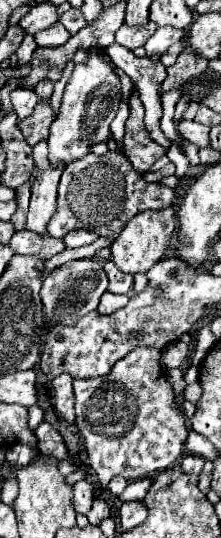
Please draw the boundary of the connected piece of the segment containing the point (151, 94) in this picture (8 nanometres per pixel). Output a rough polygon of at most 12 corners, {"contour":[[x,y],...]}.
{"contour":[[117,43],[107,47],[113,65],[133,79],[145,107],[145,129],[165,151],[171,141],[159,121],[165,67],[135,57]]}

